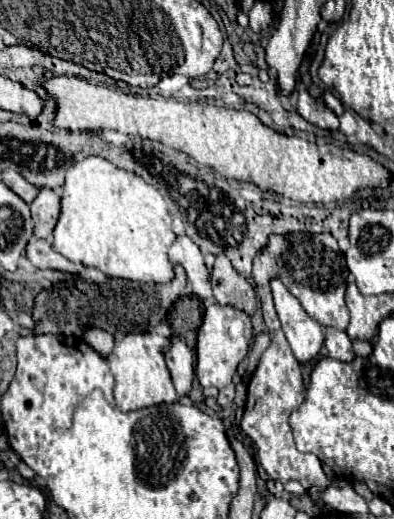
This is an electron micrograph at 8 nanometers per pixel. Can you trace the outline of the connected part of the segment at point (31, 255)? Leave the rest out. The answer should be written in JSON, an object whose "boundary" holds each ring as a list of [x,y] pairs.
{"boundary":[[[31,238],[29,240],[29,244],[25,248],[25,256],[39,270],[53,268],[53,270],[63,270],[63,272],[71,272],[71,274],[79,272],[73,262],[63,258],[59,252],[53,250],[51,244],[47,244],[45,240],[39,240],[39,238]]]}

